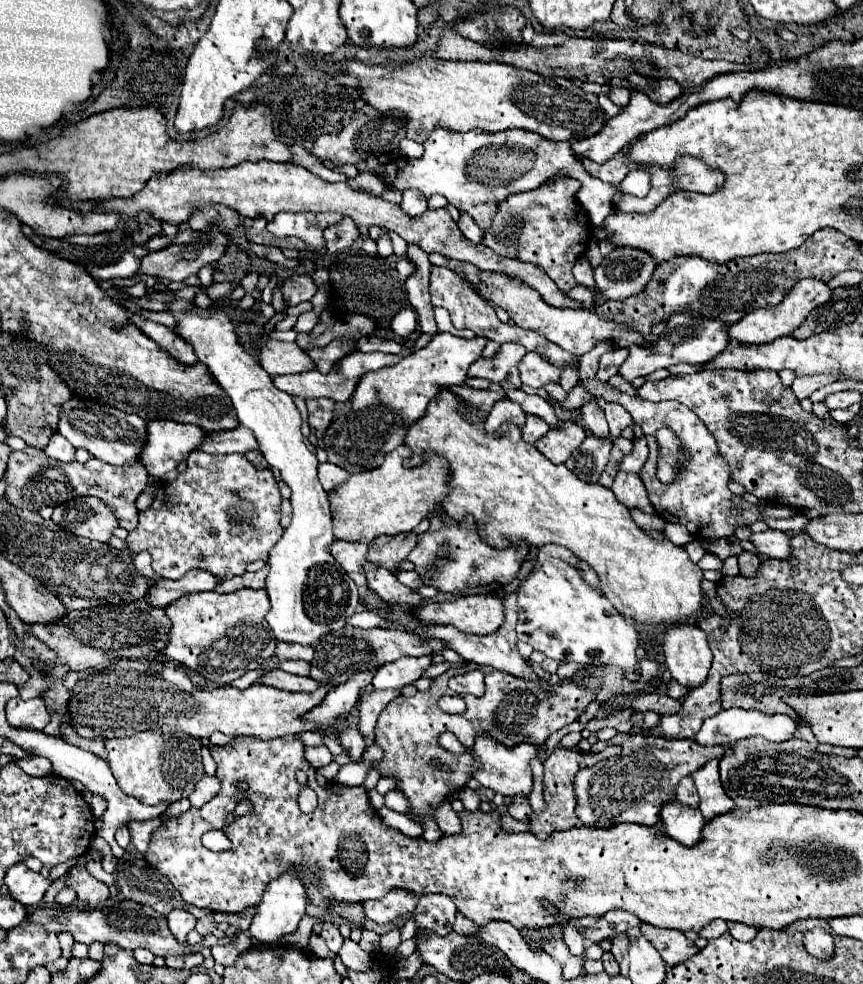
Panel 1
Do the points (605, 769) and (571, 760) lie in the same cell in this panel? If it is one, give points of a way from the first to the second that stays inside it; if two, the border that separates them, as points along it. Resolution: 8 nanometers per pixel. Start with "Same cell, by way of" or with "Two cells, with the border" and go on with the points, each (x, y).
Two cells, with the border (578, 819), (575, 813), (577, 802), (573, 789), (576, 774), (582, 768), (597, 764), (601, 759), (617, 756), (621, 752), (621, 748), (613, 745)

